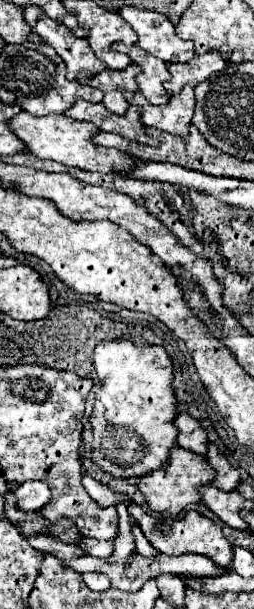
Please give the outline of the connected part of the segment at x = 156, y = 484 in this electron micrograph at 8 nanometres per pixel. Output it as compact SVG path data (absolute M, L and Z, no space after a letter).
M174 447L172 453L170 453L168 469L160 469L156 473L150 473L148 477L140 477L138 479L138 489L146 497L148 507L152 511L158 511L158 513L170 511L170 515L178 515L184 507L202 501L202 495L198 493L198 487L210 485L214 481L214 475L216 473L208 465L206 457L190 453L188 449L182 449L182 447Z

